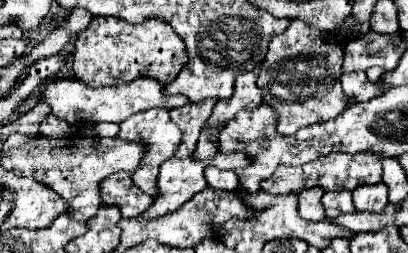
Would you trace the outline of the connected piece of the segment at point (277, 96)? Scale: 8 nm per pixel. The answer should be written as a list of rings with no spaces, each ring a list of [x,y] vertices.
[[[290,20],[290,26],[286,32],[274,36],[268,44],[268,54],[264,62],[260,64],[260,76],[258,76],[258,88],[264,90],[264,100],[278,110],[278,134],[294,134],[296,130],[326,122],[336,118],[346,110],[346,104],[350,98],[346,98],[342,86],[340,86],[340,76],[342,76],[342,58],[344,58],[344,48],[336,40],[334,34],[320,32],[314,26],[308,26],[302,20]]]

